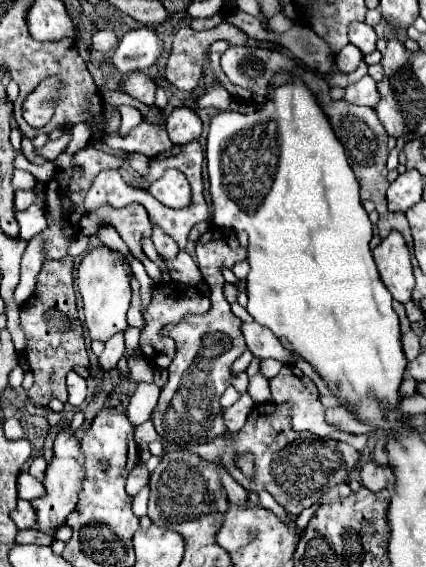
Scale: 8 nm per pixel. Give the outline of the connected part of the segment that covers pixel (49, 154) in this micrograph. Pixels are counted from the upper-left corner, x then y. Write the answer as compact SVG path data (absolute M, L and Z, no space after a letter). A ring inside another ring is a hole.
M70 129L64 131L64 135L58 139L58 141L48 141L42 149L36 149L36 155L48 159L48 161L54 161L64 149L66 149L66 143L70 141Z

